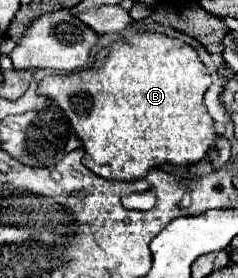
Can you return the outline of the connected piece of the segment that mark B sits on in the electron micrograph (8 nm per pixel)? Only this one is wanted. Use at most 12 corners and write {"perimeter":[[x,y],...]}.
{"perimeter":[[163,34],[43,78],[107,180],[215,146],[211,76]]}

